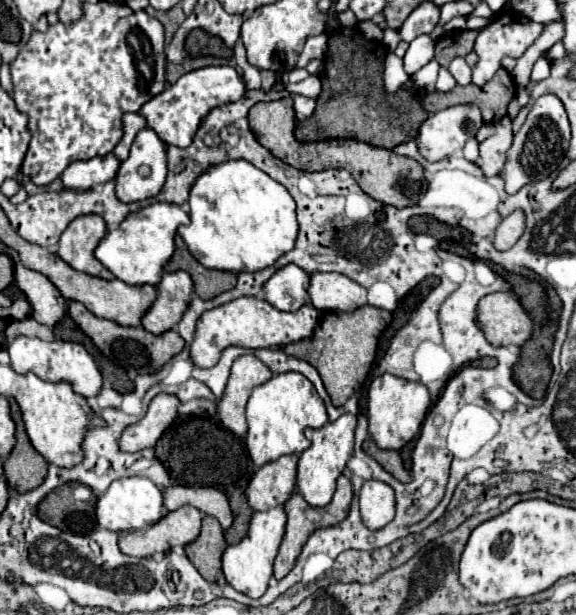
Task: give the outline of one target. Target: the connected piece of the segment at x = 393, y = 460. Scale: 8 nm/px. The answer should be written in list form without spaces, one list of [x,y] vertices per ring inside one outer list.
[[[366,438],[364,440],[364,452],[370,454],[384,470],[388,470],[394,478],[398,478],[400,482],[408,482],[410,480],[410,474],[406,472],[404,464],[402,464],[402,458],[396,450],[382,450],[374,444],[372,438]]]

